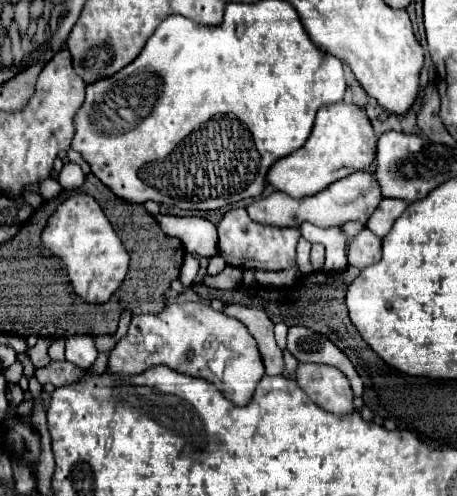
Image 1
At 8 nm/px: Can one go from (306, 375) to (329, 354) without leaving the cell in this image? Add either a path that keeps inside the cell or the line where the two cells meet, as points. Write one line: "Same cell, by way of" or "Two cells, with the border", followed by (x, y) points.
Two cells, with the border (300, 363), (326, 364), (338, 368), (349, 379), (354, 397)

